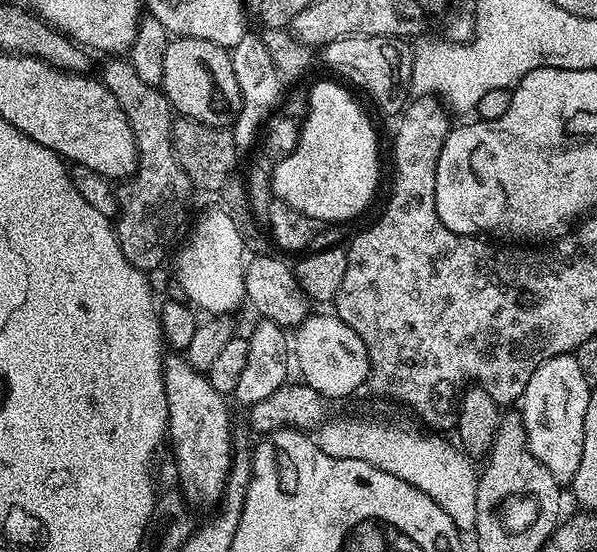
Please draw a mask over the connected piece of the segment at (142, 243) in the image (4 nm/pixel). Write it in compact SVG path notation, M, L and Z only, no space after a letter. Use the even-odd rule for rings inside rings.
M126 58L108 59L111 60L103 67L101 82L109 89L109 93L113 93L113 97L117 97L117 101L121 101L121 109L125 109L125 117L129 117L129 125L139 150L139 163L134 175L118 184L119 213L113 226L119 237L121 253L125 253L125 257L138 271L146 273L168 262L167 254L171 246L172 251L176 246L175 238L187 219L193 184L173 149L171 102L159 87L141 81Z

